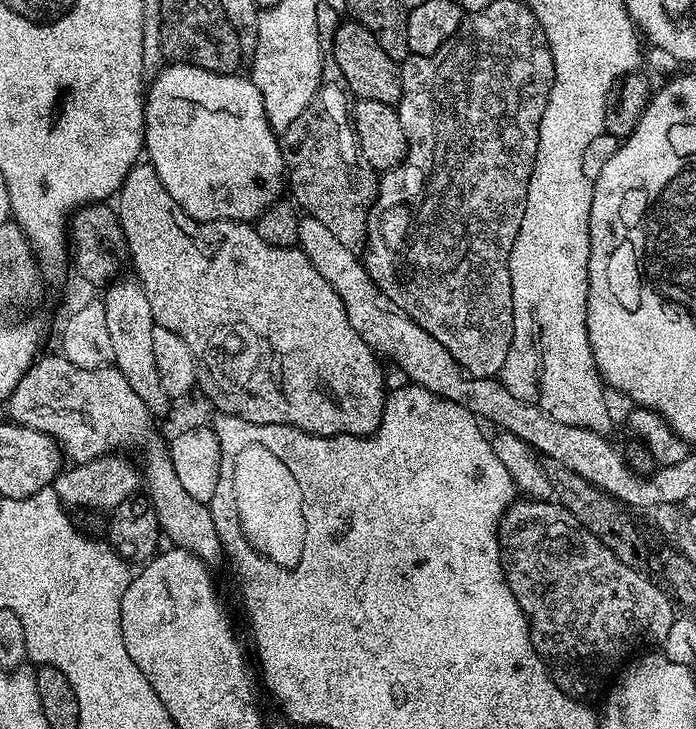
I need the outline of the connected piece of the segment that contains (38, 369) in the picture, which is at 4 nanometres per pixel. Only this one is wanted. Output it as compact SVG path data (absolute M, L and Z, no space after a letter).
M41 355L28 367L16 389L8 396L6 401L7 419L13 424L20 424L23 428L38 430L42 434L51 436L60 445L63 455L67 459L69 456L69 461L77 464L84 464L98 456L120 454L128 450L124 448L141 448L144 451L142 480L146 488L148 484L146 492L156 511L161 533L167 539L169 536L172 539L169 541L175 547L192 552L209 566L215 565L215 560L222 556L222 545L218 530L214 526L212 509L208 504L198 502L198 498L187 493L182 487L182 482L178 482L178 474L174 474L171 451L166 447L165 441L163 444L156 437L156 432L152 429L153 413L149 412L148 407L142 402L142 398L138 398L138 394L134 394L130 382L126 382L126 378L122 378L122 374L114 366L86 370L74 366L70 361L64 359L63 355L55 355Z

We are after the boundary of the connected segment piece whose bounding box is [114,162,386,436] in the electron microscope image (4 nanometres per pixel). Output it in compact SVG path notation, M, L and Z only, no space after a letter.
M137 162L126 174L114 207L124 231L124 240L128 243L130 264L132 260L132 268L136 271L133 272L135 279L140 281L146 299L150 302L152 317L159 327L174 330L184 339L186 346L190 346L190 354L194 354L196 363L196 382L199 391L208 393L217 413L240 416L252 424L289 424L315 436L371 436L375 432L380 425L386 399L384 372L380 369L381 357L360 337L358 330L350 326L350 318L346 314L346 306L342 298L338 298L334 286L330 286L330 282L326 282L326 278L322 278L322 274L314 270L310 258L306 258L300 247L270 246L262 242L262 238L258 238L255 227L248 222L190 218L180 211L178 202L174 202L170 194L166 194L166 186L162 186L154 166L147 162Z

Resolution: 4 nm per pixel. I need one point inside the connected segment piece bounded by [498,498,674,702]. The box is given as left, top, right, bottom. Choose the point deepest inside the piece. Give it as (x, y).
(587, 610)

